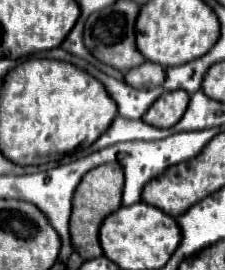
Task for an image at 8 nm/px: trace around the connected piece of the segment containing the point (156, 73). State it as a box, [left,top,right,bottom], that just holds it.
[125,61,165,89]

